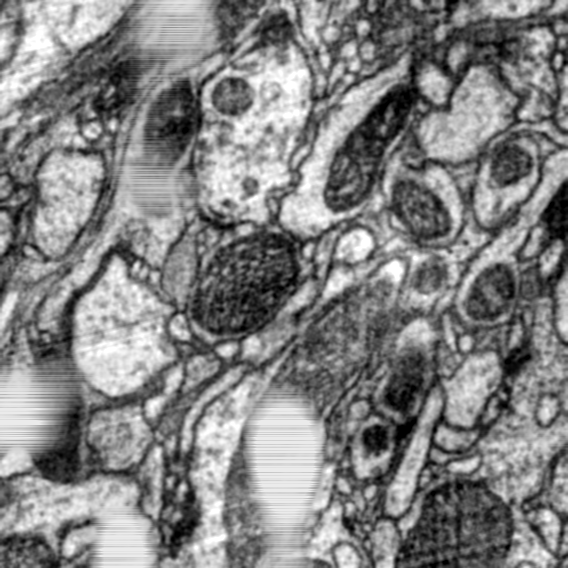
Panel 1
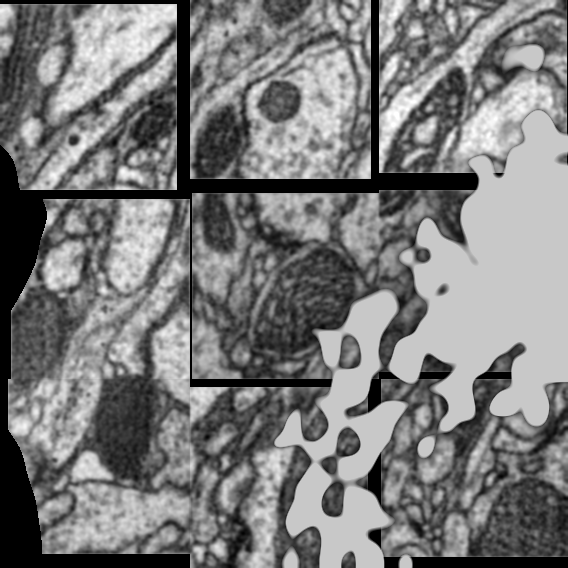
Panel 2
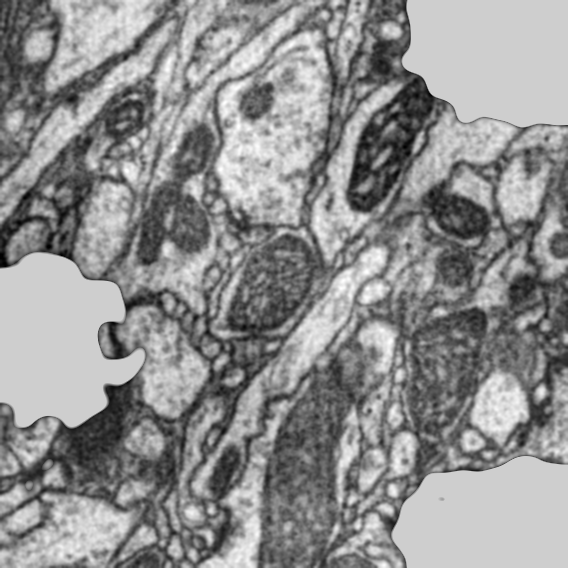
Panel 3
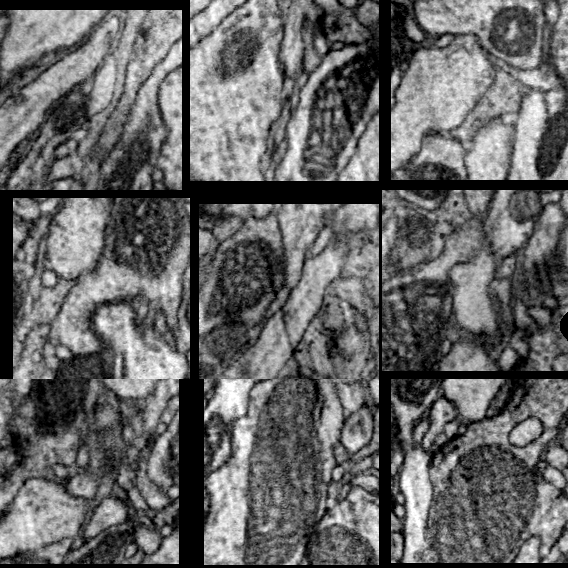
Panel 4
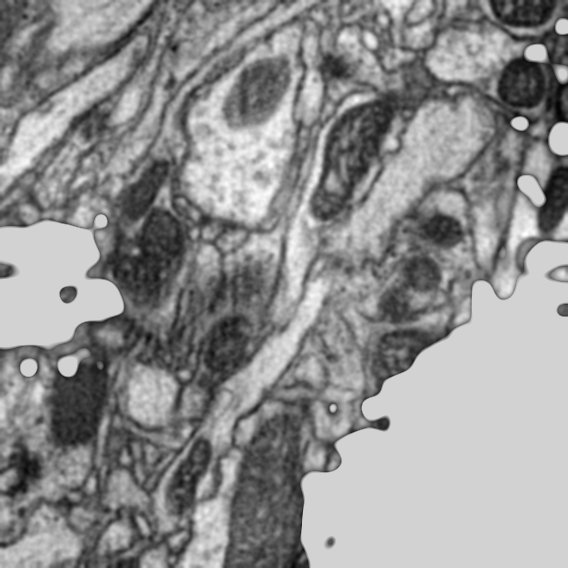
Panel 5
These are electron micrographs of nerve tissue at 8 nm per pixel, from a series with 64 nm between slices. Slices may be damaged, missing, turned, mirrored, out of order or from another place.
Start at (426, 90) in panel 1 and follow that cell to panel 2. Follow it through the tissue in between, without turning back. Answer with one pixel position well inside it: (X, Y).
(491, 79)

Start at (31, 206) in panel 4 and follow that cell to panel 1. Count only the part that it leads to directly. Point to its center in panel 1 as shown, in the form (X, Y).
(1, 189)

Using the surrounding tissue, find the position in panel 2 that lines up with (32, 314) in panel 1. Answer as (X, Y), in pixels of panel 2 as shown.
(103, 345)

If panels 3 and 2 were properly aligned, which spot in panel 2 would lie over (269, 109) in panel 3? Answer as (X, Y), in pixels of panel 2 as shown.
(293, 111)

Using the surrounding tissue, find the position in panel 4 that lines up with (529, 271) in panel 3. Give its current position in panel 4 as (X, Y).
(492, 231)

